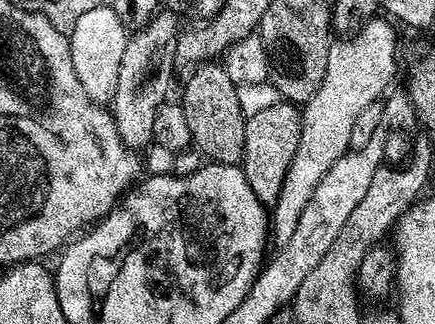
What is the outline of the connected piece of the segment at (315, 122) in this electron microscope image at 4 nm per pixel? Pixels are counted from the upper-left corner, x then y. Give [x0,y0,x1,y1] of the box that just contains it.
[270,16,396,243]

